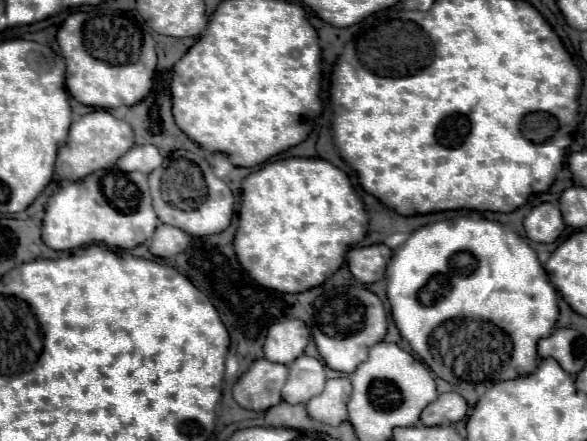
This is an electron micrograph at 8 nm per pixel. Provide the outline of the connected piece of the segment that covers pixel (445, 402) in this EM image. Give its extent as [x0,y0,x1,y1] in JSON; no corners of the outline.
[422,393,468,425]

